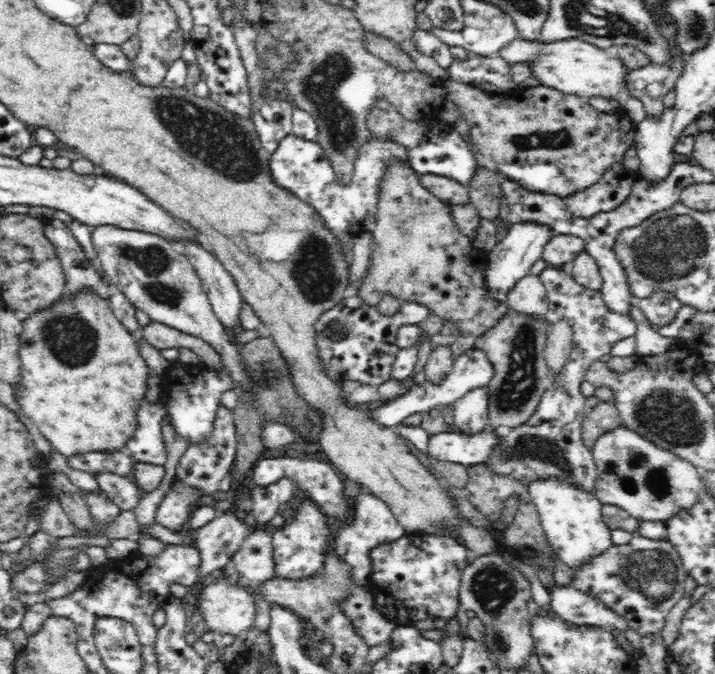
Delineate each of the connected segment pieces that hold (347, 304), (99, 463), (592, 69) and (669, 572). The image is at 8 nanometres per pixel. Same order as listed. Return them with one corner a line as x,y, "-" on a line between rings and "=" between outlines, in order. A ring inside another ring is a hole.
358,296
343,299
330,310
318,318
314,331
316,331
316,347
318,357
322,361
324,371
340,382
366,383
367,385
380,386
391,380
392,362
399,351
396,345
398,329
405,324
421,325
430,316
431,310
418,302
403,302
400,310
392,316
379,312
376,305
=
126,449
114,452
84,452
68,457
68,466
90,475
111,472
118,476
130,476
136,461
=
519,37
518,39
512,39
512,42
508,42
497,54
510,65
524,61
526,61
526,65
532,65
532,76
539,82
539,86
543,86
543,88
556,89
560,93
573,94
586,100
600,96
602,98
609,98
619,104
620,113
624,112
630,116
636,124
645,119
646,110
643,107
643,102
628,93
628,87
626,87
628,68
624,65
624,61
616,58
611,51
607,51
582,39
570,38
566,40
557,39
556,42
543,42
=
638,532
628,543
613,544
573,569
575,575
569,586
600,601
642,638
663,630
670,609
684,597
684,579
688,578
679,551
667,539
644,538

